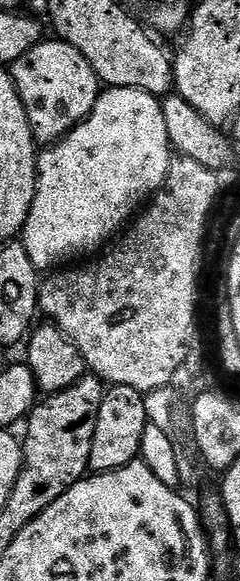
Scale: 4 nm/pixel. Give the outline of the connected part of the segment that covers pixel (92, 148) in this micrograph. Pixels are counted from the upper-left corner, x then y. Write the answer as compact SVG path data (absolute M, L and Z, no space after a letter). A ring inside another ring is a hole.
M111 87L102 90L95 101L95 109L91 109L89 116L87 116L74 131L67 132L63 138L57 140L57 142L52 145L46 146L44 150L38 154L37 192L35 193L35 201L31 205L31 213L25 222L25 229L19 236L19 241L27 249L27 257L31 257L31 265L35 265L38 272L49 273L54 269L64 268L66 265L80 260L77 259L80 255L90 254L89 256L92 256L94 254L92 251L95 250L96 247L102 246L101 248L104 248L106 244L134 218L138 208L146 201L152 200L153 196L157 194L158 189L163 185L163 181L167 177L167 169L169 168L171 158L171 148L169 138L167 137L167 121L163 121L163 109L161 105L162 100L158 98L158 96L147 93L146 91L140 91L139 89Z

